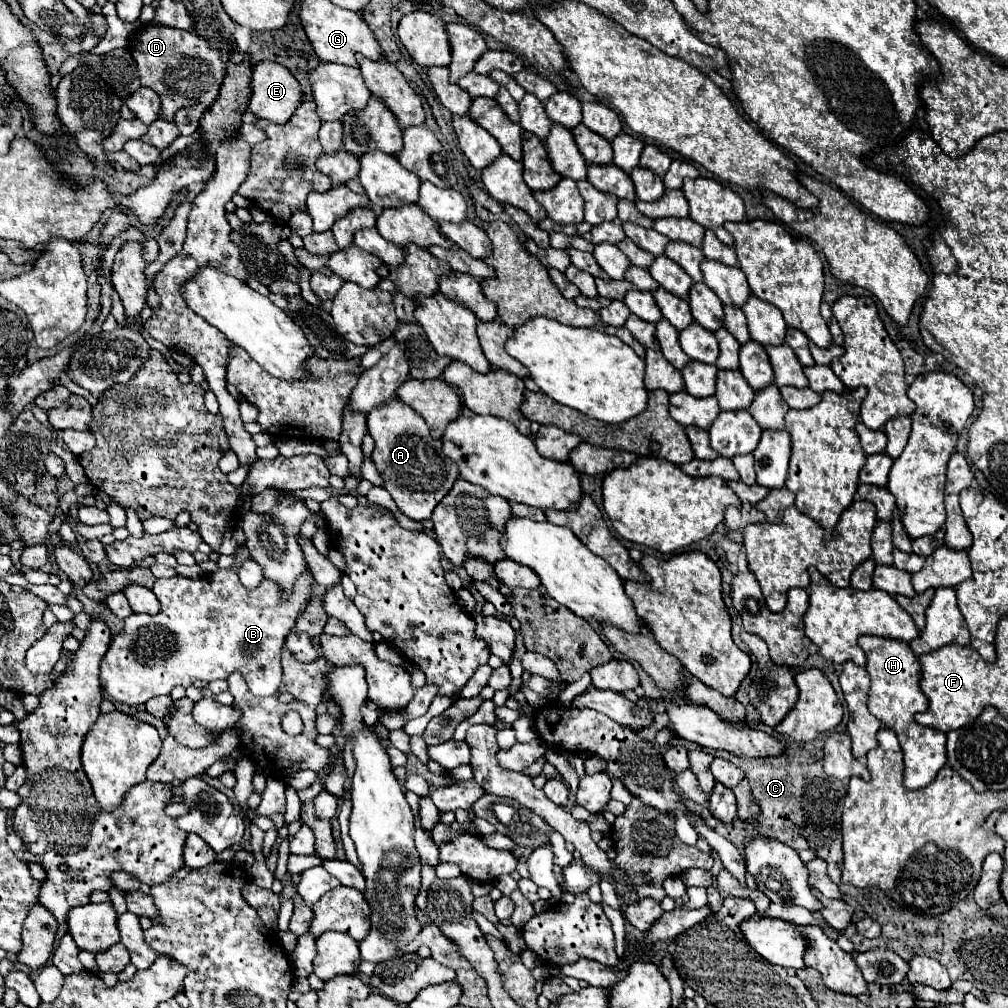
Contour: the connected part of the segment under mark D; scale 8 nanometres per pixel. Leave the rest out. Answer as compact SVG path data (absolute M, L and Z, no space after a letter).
M145 27L133 37L129 49L137 61L141 85L155 89L161 97L161 117L173 117L179 107L193 105L193 101L211 105L217 99L225 67L219 51L209 49L209 43L195 33L173 27Z

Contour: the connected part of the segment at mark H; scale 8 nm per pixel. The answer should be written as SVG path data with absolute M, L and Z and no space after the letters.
M861 637L859 647L867 655L867 673L871 677L871 691L869 691L869 711L877 715L877 719L893 729L899 737L903 755L905 755L905 775L903 785L905 789L921 789L929 785L939 769L945 765L945 733L937 729L923 727L915 721L915 713L927 709L927 699L919 689L919 663L917 657L911 653L909 645L903 641L883 639L883 637Z

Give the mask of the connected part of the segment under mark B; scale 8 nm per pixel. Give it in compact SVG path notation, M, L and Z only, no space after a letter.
M307 567L305 573L301 573L301 577L297 577L297 585L293 585L293 593L289 593L289 597L285 597L285 601L281 601L281 589L277 589L277 581L269 581L269 579L263 579L261 585L257 589L245 589L237 577L237 573L233 569L223 569L219 573L211 573L209 579L207 577L199 577L199 579L187 579L187 577L171 577L171 579L157 579L153 588L157 599L161 605L161 611L157 615L145 615L145 613L133 613L129 615L123 623L123 629L113 635L111 639L111 645L109 645L109 651L105 653L103 657L103 667L101 667L101 673L99 673L99 679L101 679L101 687L105 691L105 697L115 701L115 703L123 703L123 705L143 705L147 703L149 699L153 697L159 697L159 695L169 695L173 687L177 685L183 685L183 687L189 687L193 681L201 679L205 683L211 683L215 679L227 679L233 671L239 671L245 679L247 679L247 685L249 689L255 693L255 695L273 695L277 693L277 687L281 683L281 649L285 645L285 637L287 633L291 631L291 627L295 625L299 613L305 609L307 601L313 599L317 595L317 581L313 577L313 571Z

